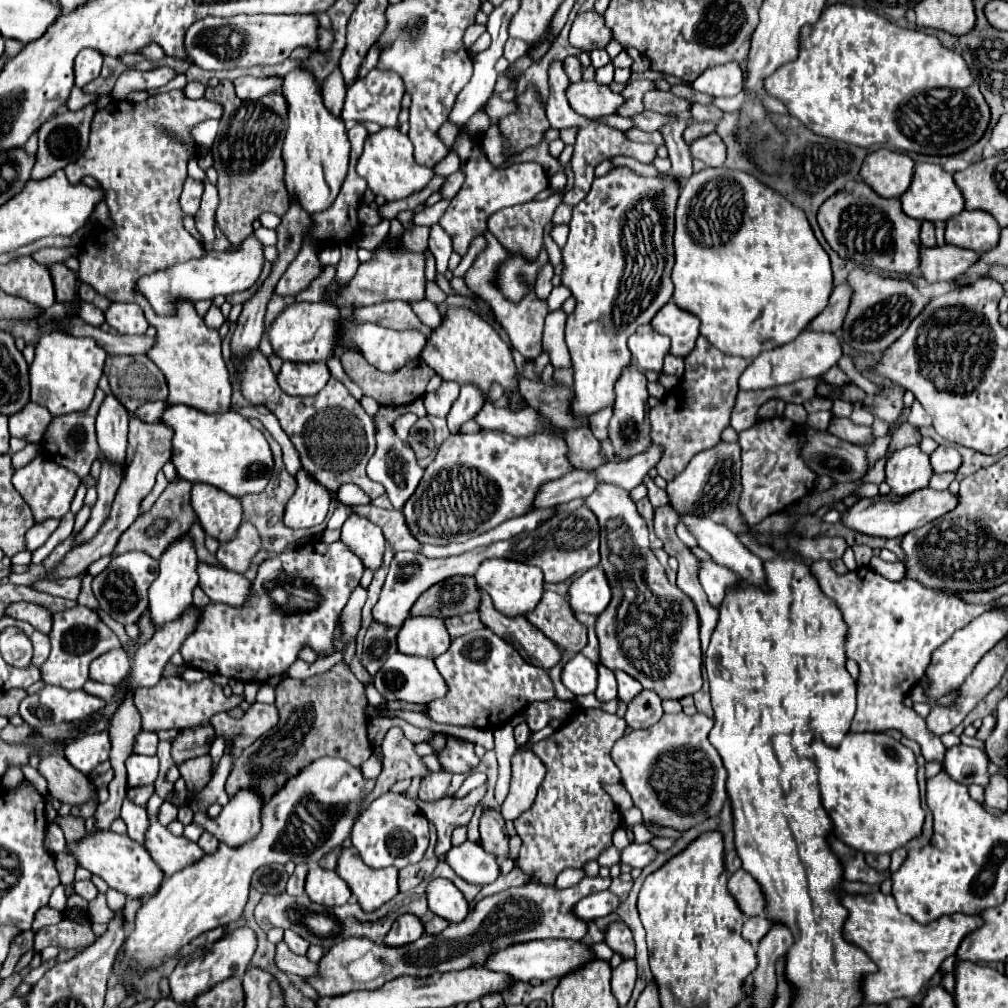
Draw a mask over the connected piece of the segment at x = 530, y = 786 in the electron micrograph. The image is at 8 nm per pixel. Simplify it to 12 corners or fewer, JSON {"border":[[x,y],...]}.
{"border":[[517,752],[509,794],[501,804],[505,820],[517,820],[533,806],[545,776],[543,762]]}

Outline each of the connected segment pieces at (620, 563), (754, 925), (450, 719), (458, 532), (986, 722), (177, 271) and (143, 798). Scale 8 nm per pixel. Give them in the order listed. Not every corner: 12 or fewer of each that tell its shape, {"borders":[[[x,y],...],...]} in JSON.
{"borders":[[[627,490],[585,504],[613,600],[601,660],[661,700],[701,690],[699,616]],[[747,918],[743,938],[753,946],[769,932],[771,924],[765,918]],[[489,628],[435,664],[437,724],[497,730],[555,698],[549,672]],[[455,434],[403,508],[423,544],[531,512],[559,434]],[[995,716],[983,718],[983,726],[975,734],[977,740],[987,740],[997,724]],[[247,236],[235,250],[143,276],[137,290],[157,314],[175,300],[249,290],[265,262]],[[155,784],[127,790],[131,802],[145,806],[155,792]]]}

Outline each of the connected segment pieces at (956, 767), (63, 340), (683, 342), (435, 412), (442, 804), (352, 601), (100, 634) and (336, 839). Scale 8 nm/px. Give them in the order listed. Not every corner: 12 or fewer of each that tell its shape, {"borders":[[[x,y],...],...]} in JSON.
{"borders":[[[959,744],[945,754],[945,772],[963,786],[985,788],[987,754]],[[41,336],[31,402],[51,416],[85,410],[107,352],[93,338]],[[667,302],[651,324],[685,358],[699,336],[699,318]],[[443,382],[423,402],[429,416],[445,418],[459,394],[455,382]],[[487,784],[463,798],[419,808],[437,826],[437,854],[449,852],[451,832],[469,824]],[[357,586],[341,614],[341,638],[335,652],[361,628],[361,608],[367,590]],[[93,610],[53,612],[45,684],[81,690],[119,638]],[[305,766],[245,846],[219,842],[137,910],[133,968],[239,920],[257,868],[317,866],[375,778]]]}

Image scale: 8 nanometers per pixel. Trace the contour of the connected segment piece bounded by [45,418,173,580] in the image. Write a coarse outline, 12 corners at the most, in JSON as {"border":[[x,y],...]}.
{"border":[[129,420],[129,460],[109,518],[45,580],[85,574],[137,520],[171,458],[173,430]]}

